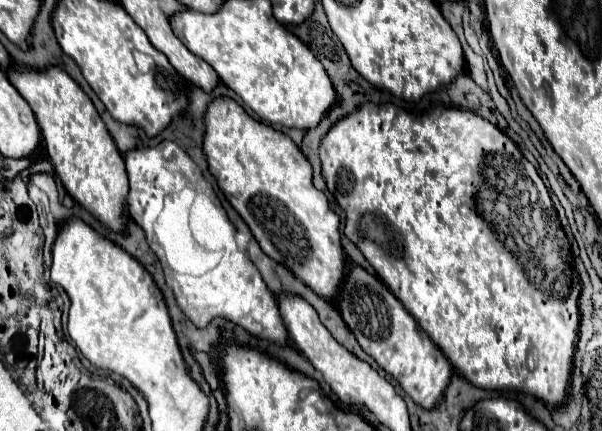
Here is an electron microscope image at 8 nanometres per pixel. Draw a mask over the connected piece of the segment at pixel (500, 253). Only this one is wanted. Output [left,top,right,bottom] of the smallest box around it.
[319,103,581,405]

